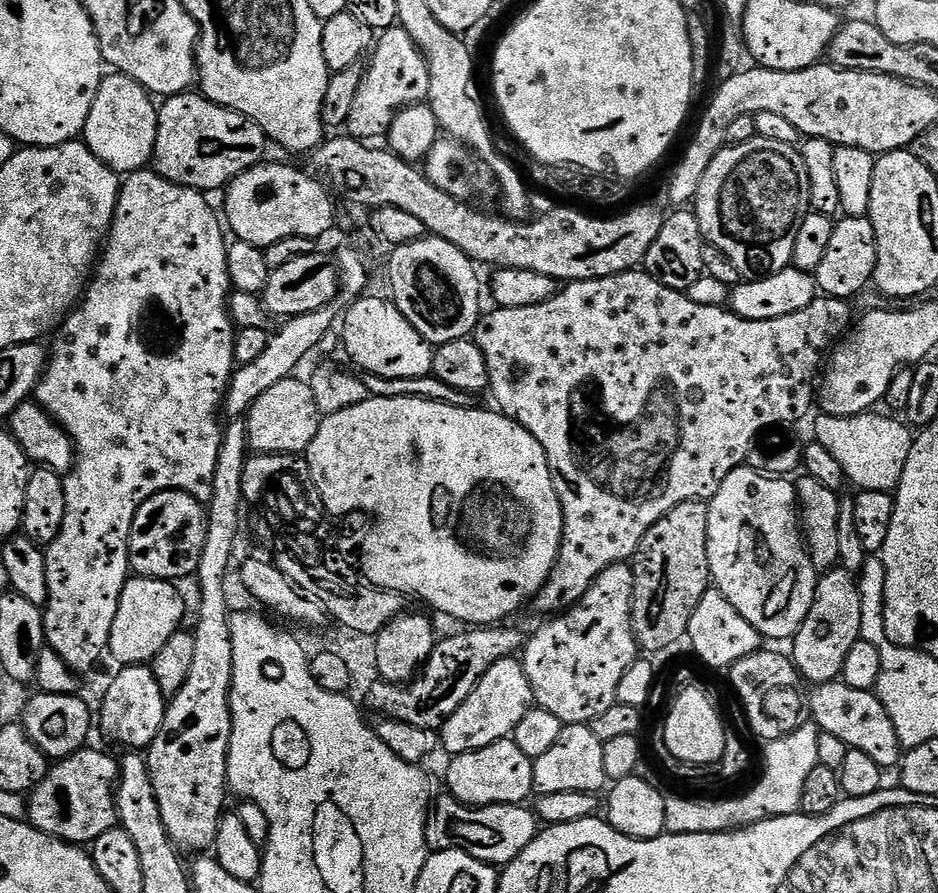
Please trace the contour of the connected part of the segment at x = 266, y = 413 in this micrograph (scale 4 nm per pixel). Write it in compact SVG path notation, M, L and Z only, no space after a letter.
M289 378L278 382L278 386L270 386L270 390L266 390L266 394L262 394L262 398L258 398L258 402L254 402L252 409L247 412L248 446L253 453L269 452L275 456L304 454L307 453L310 442L314 442L314 434L318 434L322 417L314 402L311 383L304 381L303 384L296 379Z

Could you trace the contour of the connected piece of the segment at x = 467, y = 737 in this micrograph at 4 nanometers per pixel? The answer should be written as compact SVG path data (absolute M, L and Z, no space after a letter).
M516 658L494 662L490 666L490 670L486 670L486 674L482 674L478 686L474 686L474 690L470 690L466 702L462 702L462 706L458 706L458 710L454 710L454 714L450 714L448 721L439 728L439 747L441 749L444 747L448 751L449 757L454 757L458 754L466 754L470 750L482 750L482 746L490 746L499 740L507 740L518 726L518 722L522 722L528 709L533 707L533 704L532 687L526 678L523 663Z

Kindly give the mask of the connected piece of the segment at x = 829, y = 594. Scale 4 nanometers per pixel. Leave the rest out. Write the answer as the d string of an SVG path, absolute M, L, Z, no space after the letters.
M839 566L823 573L816 581L810 614L790 641L790 659L809 685L831 684L841 679L846 656L862 637L862 596L857 577Z

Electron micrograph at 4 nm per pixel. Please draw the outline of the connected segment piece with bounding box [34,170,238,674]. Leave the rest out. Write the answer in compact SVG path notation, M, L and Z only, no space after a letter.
M141 170L141 171L139 171L139 172L133 172L133 173L131 173L131 175L129 175L129 176L128 176L128 177L127 177L127 179L125 179L125 180L124 180L124 181L123 181L123 183L121 183L121 185L120 185L120 198L119 198L119 200L118 200L118 202L117 202L117 203L116 203L116 213L115 213L115 214L114 214L114 218L113 218L113 219L112 219L112 227L111 227L111 229L110 229L110 231L109 231L109 233L108 233L108 235L107 235L107 237L106 237L106 243L105 243L105 244L104 244L104 245L103 245L103 248L102 248L102 255L101 255L101 256L100 256L100 257L99 257L99 260L98 260L98 263L97 263L97 265L96 265L96 267L95 267L95 269L94 269L94 275L93 275L93 277L92 277L92 279L91 279L91 281L90 281L90 283L89 283L89 285L88 285L88 287L87 287L87 289L86 289L86 291L85 291L85 293L84 293L84 295L83 295L83 297L82 297L82 299L81 299L81 301L80 301L80 303L79 303L79 305L78 305L78 307L77 307L77 308L76 308L76 309L75 309L75 310L73 310L73 311L71 311L71 312L69 312L69 313L68 313L68 319L67 319L67 320L65 320L65 321L64 321L64 323L63 323L63 324L61 324L61 325L60 325L60 327L59 327L59 329L58 329L58 335L57 335L57 336L56 336L56 337L55 337L55 339L56 339L56 338L57 338L57 340L56 340L56 345L54 345L54 346L53 346L53 345L51 345L51 348L50 348L50 355L49 355L49 357L48 357L48 366L47 366L47 368L45 368L45 370L44 370L44 377L43 377L43 378L41 378L41 380L40 380L40 382L39 382L39 384L37 384L37 386L36 386L36 390L35 390L35 393L34 393L34 400L35 400L35 403L38 403L38 404L41 404L41 406L43 406L43 407L44 407L44 408L45 408L45 410L47 410L47 411L48 411L48 412L49 412L49 414L50 414L50 415L51 415L51 416L53 416L53 417L54 417L54 419L55 419L55 420L56 420L56 423L57 423L57 424L59 424L59 425L60 425L60 427L61 427L61 428L63 428L63 429L64 429L64 432L65 432L65 433L67 433L67 435L68 435L68 436L69 436L69 437L70 437L70 439L72 439L72 442L73 442L73 444L75 444L75 446L76 446L76 462L75 462L75 465L74 465L74 467L73 467L73 469L72 469L72 471L71 471L71 472L69 472L69 473L67 473L67 475L65 475L65 476L64 476L64 477L63 477L63 482L64 482L64 489L65 489L65 490L66 490L66 518L65 518L65 519L64 519L64 525L63 525L63 526L62 526L62 530L61 530L61 531L60 531L60 533L59 533L59 534L58 534L58 538L57 538L57 539L56 539L56 541L55 541L55 542L53 542L53 544L49 544L49 545L47 545L47 548L46 548L46 551L45 551L45 552L44 552L44 565L45 565L45 566L46 566L46 578L47 578L47 579L48 579L48 603L47 603L47 605L46 605L46 607L45 607L45 608L44 608L44 609L43 609L43 613L44 613L44 629L45 629L45 630L46 630L46 638L47 638L47 639L48 639L48 643L47 643L47 647L49 647L49 648L53 648L53 650L54 650L54 651L55 651L55 652L56 652L56 653L58 653L58 654L59 654L59 656L60 656L60 657L62 657L62 659L64 659L64 660L65 660L65 662L67 662L67 663L68 663L68 664L69 664L69 665L70 665L70 666L71 666L71 667L72 667L72 669L73 669L73 670L74 670L74 671L75 671L75 672L76 672L76 673L78 673L78 674L85 674L85 673L84 673L84 672L88 672L88 671L90 671L90 670L91 670L91 668L92 668L92 667L94 667L94 666L95 666L95 664L96 664L96 663L98 663L98 662L99 662L99 660L100 660L100 659L102 659L102 658L103 658L103 656L106 656L106 653L107 653L107 652L108 652L108 643L109 643L109 642L110 642L110 630L111 630L111 629L112 629L112 627L113 627L113 626L114 626L114 614L118 614L118 602L119 602L119 601L120 601L120 599L121 599L121 598L122 598L122 590L123 590L123 589L124 589L124 583L126 583L126 581L127 581L127 580L129 580L129 579L130 579L130 565L129 565L129 563L128 563L128 539L129 539L129 538L130 538L130 530L131 530L131 529L132 529L132 523L133 523L133 522L134 522L134 518L135 518L135 517L136 517L136 515L137 515L137 514L138 514L138 510L139 510L139 509L140 509L140 508L141 508L141 507L142 507L142 506L143 506L143 505L144 505L144 504L145 504L145 503L146 503L146 501L148 501L148 499L150 499L150 498L151 498L151 496L157 496L157 494L159 494L159 492L175 492L175 491L178 491L178 492L185 492L185 493L186 493L186 494L190 494L190 495L191 495L191 496L193 496L193 497L194 497L194 499L195 499L195 500L198 500L198 501L201 501L201 502L207 502L207 501L209 501L209 500L211 500L211 498L212 498L212 495L213 495L213 494L214 494L214 466L218 466L218 454L219 454L219 453L220 453L220 443L222 443L222 442L223 442L223 440L224 440L224 428L223 428L223 427L222 427L222 420L221 420L221 424L220 424L220 420L219 420L219 418L218 418L218 417L216 417L216 415L218 415L218 414L219 414L219 412L222 412L222 409L223 409L223 408L224 408L224 407L225 407L225 404L226 404L226 397L227 397L227 395L228 395L228 384L229 384L229 383L230 383L230 382L231 382L231 380L232 380L232 373L233 373L233 371L234 371L234 369L235 369L235 368L236 368L236 367L237 367L237 363L236 363L236 333L237 333L237 331L238 331L238 329L237 329L237 327L236 327L236 325L235 325L235 324L233 324L233 323L232 323L232 315L230 315L230 314L229 314L229 313L228 313L228 298L229 298L229 295L230 295L230 293L231 293L231 292L232 292L232 291L233 291L233 286L232 286L232 276L231 276L231 275L230 275L230 274L229 274L229 273L228 273L228 244L227 244L227 243L226 243L226 239L225 239L225 240L224 240L224 232L225 232L225 229L224 229L224 228L223 228L223 227L222 227L222 220L221 220L221 217L220 217L220 216L219 216L219 215L218 215L218 212L217 212L217 216L218 216L218 217L216 217L216 212L215 212L215 210L214 210L214 209L212 209L212 208L211 208L211 206L210 206L210 205L208 205L208 200L209 200L209 197L208 197L208 196L207 196L207 195L205 195L205 193L203 193L203 192L198 192L198 191L196 191L196 189L194 189L194 188L187 188L187 187L186 187L186 186L182 186L182 185L181 185L181 184L175 184L175 183L174 183L174 182L170 182L170 181L169 181L169 180L167 180L167 179L166 179L166 178L162 178L162 177L161 177L161 176L160 176L160 175L159 175L159 174L157 174L157 172L156 172L156 171L155 171L155 170Z

